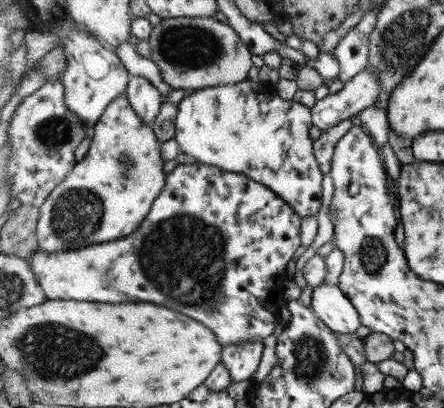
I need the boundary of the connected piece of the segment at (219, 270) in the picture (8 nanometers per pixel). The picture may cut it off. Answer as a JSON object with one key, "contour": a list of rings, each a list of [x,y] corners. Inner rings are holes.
{"contour":[[[201,163],[181,164],[170,167],[167,175],[167,185],[161,195],[155,200],[150,215],[146,218],[142,227],[131,236],[123,240],[108,242],[107,244],[96,244],[75,252],[60,252],[46,255],[38,250],[30,259],[37,282],[44,290],[49,300],[77,300],[77,301],[99,301],[99,303],[127,303],[127,301],[149,301],[155,305],[165,305],[169,309],[175,309],[179,313],[185,313],[203,325],[207,325],[215,337],[219,339],[222,347],[245,344],[246,342],[260,342],[273,335],[279,323],[279,309],[288,305],[288,301],[281,297],[285,291],[285,283],[292,279],[291,267],[292,257],[302,245],[302,217],[296,213],[289,202],[283,200],[275,190],[265,186],[263,182],[257,182],[247,174],[223,170],[219,166]]]}

